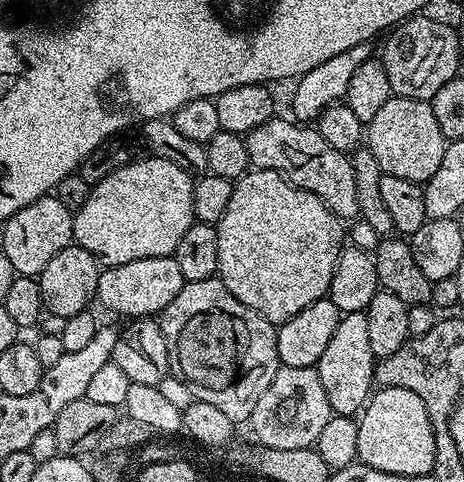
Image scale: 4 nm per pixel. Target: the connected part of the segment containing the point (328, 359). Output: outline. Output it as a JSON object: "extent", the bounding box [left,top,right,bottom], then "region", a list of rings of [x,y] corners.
{"extent":[316,312,375,417],"region":[[[347,312],[342,315],[339,327],[331,337],[327,350],[323,350],[323,358],[319,358],[316,369],[333,413],[356,417],[369,403],[375,388],[375,357],[371,341],[367,339],[367,318],[364,312]]]}

